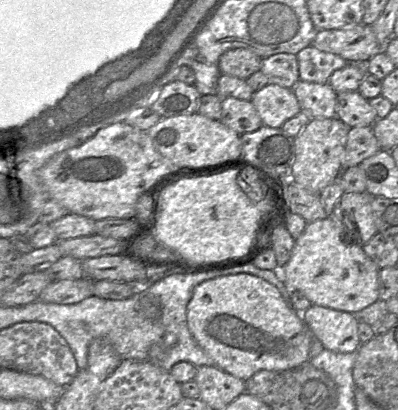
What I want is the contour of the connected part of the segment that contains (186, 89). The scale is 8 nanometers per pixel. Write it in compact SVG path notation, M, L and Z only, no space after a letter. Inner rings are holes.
M175 80L164 86L149 108L162 118L191 115L197 112L201 96L194 84Z

